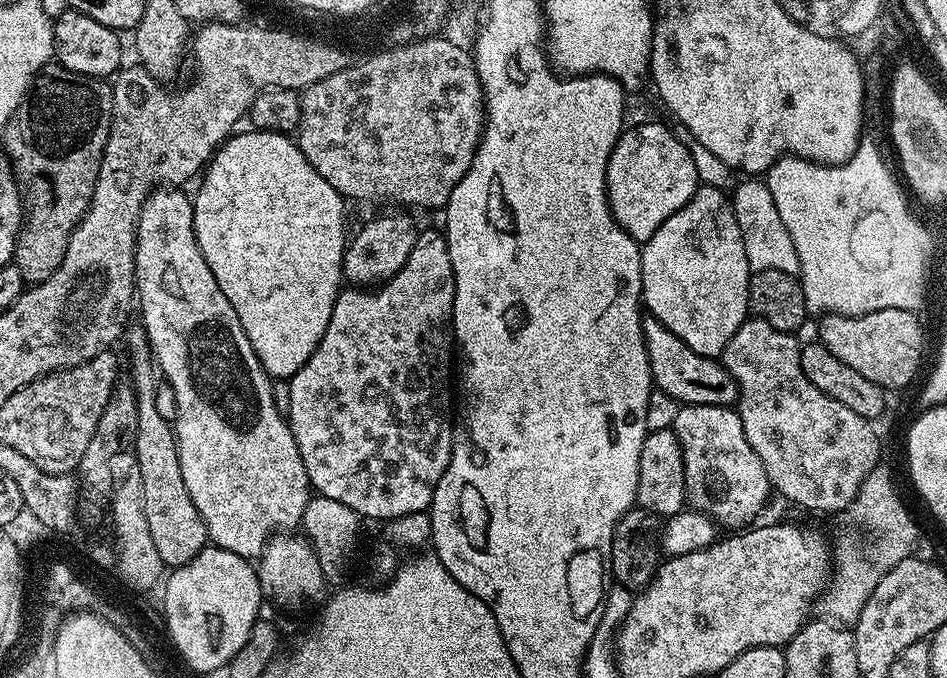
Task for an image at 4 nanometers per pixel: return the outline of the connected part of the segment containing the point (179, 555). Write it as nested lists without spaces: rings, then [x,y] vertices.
[[[129,327],[126,332],[127,340],[128,356],[132,359],[130,383],[136,389],[138,402],[134,451],[138,458],[138,470],[142,470],[142,502],[146,506],[146,522],[150,525],[154,546],[158,546],[158,558],[162,558],[162,562],[169,569],[181,568],[209,543],[208,531],[186,490],[186,482],[182,482],[182,466],[176,449],[173,421],[169,417],[167,420],[165,410],[158,410],[156,386],[162,379],[162,373],[156,366],[152,347],[148,344],[148,335],[143,327]]]

